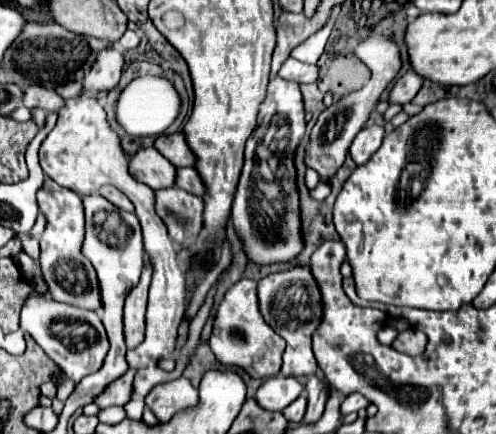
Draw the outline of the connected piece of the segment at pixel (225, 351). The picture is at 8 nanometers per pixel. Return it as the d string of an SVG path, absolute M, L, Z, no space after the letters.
M241 280L223 298L217 308L217 318L213 324L213 334L209 346L215 358L229 368L241 368L251 378L265 380L277 376L281 370L281 354L285 350L285 340L263 320L257 306L257 282Z

